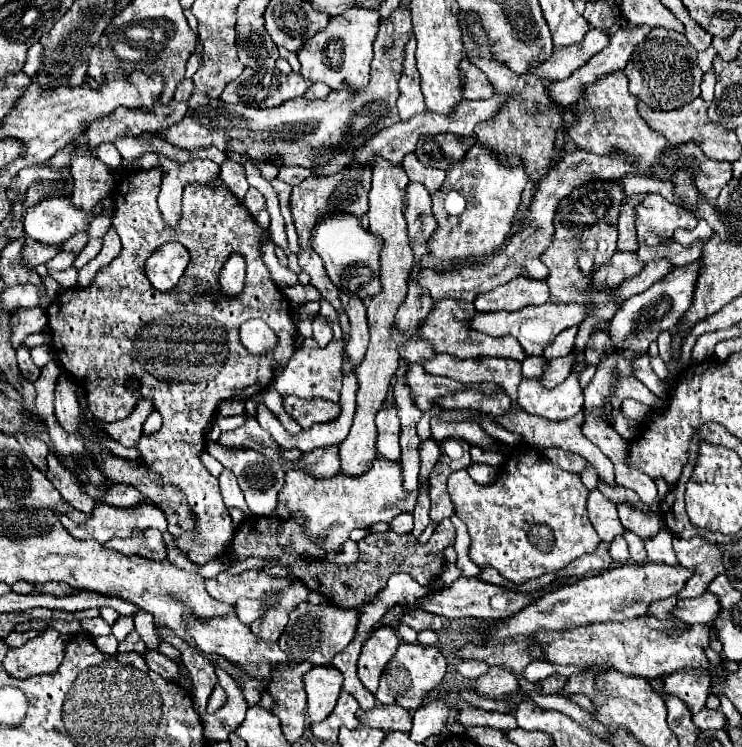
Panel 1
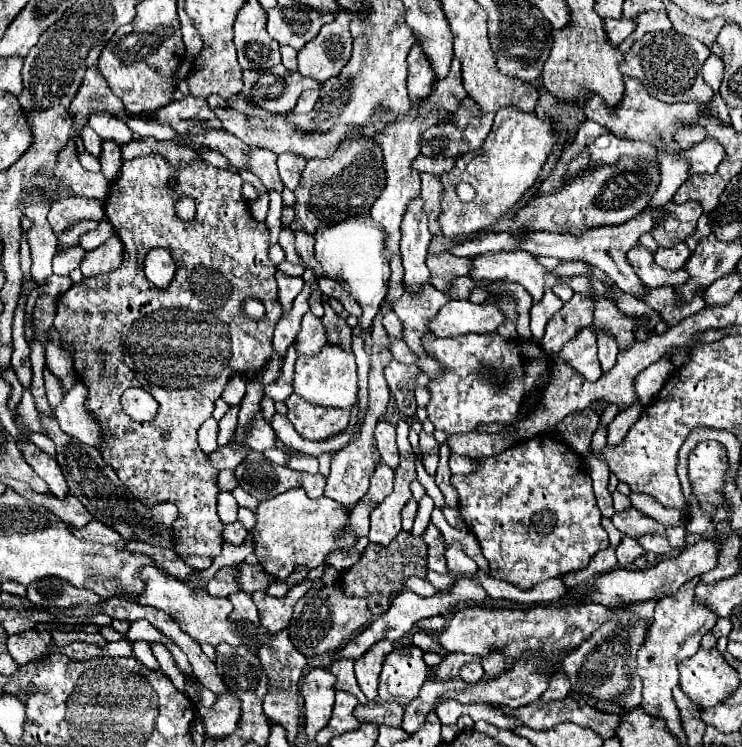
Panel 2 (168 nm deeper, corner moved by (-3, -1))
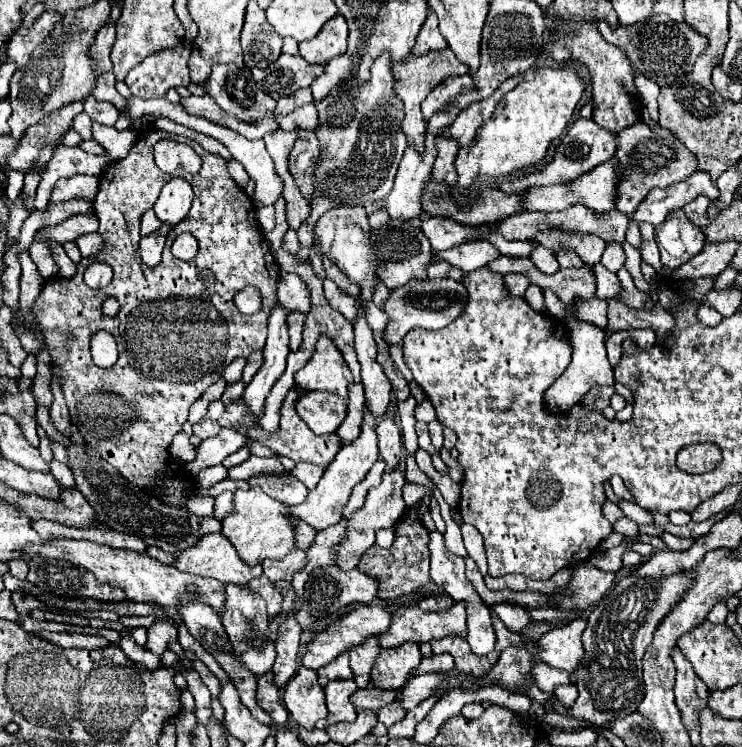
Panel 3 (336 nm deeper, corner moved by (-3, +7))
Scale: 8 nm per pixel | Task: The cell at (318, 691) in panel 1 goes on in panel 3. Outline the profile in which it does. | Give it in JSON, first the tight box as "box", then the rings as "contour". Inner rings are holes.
{"box":[283,666,327,730],"contour":[[[301,666],[295,672],[295,676],[289,680],[283,694],[283,702],[291,718],[307,730],[313,730],[315,722],[327,716],[325,696],[323,696],[325,690],[321,688],[317,678],[319,676],[315,670]]]}

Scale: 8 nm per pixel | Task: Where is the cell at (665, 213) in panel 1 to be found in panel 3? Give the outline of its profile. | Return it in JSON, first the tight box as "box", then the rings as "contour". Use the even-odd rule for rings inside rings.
{"box":[687,196,711,226],"contour":[[[697,196],[693,202],[687,204],[687,218],[691,224],[697,224],[697,226],[703,226],[707,224],[707,218],[705,218],[705,212],[707,212],[707,206],[711,204],[711,200],[707,196]]]}

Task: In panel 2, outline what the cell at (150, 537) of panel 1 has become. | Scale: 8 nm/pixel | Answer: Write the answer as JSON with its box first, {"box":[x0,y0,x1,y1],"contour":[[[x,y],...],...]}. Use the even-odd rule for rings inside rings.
{"box":[69,520,127,548],"contour":[[[91,520],[89,524],[85,524],[83,528],[73,528],[69,526],[69,530],[83,540],[91,540],[91,542],[99,542],[99,544],[107,544],[107,546],[115,546],[115,548],[125,548],[127,540],[123,540],[113,528],[103,526],[97,520]]]}

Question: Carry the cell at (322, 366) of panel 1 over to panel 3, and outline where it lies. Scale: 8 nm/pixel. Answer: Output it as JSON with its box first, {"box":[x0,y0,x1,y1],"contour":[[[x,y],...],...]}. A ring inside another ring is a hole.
{"box":[295,336,353,398],"contour":[[[321,336],[315,354],[295,374],[295,382],[303,390],[321,390],[347,398],[347,386],[353,382],[353,376],[339,348],[335,348],[329,338]]]}

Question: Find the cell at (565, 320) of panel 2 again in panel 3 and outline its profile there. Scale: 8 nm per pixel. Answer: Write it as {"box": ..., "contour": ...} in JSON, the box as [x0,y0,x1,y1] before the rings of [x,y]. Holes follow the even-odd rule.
{"box":[557,252,585,268],"contour":[[[559,252],[557,260],[559,260],[561,266],[569,266],[569,268],[573,268],[573,266],[575,266],[575,268],[581,268],[581,266],[585,266],[575,252]]]}

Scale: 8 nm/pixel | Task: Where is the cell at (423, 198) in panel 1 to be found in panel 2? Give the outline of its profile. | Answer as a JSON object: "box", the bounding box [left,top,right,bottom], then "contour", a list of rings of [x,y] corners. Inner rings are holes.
{"box":[421,174,443,234],"contour":[[[421,174],[421,196],[427,204],[427,216],[429,216],[429,228],[433,234],[439,234],[439,214],[441,214],[441,194],[443,194],[443,184],[437,174]]]}

